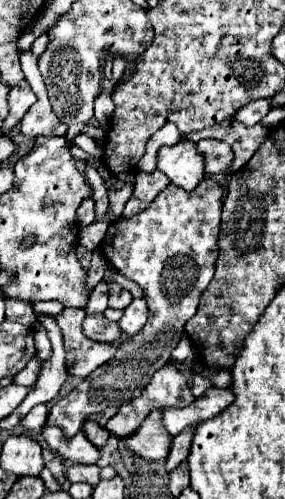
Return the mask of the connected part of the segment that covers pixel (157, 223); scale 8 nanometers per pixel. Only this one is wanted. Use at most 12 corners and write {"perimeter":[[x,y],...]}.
{"perimeter":[[168,185],[100,249],[150,317],[56,401],[74,437],[170,361],[214,277],[222,187]]}

